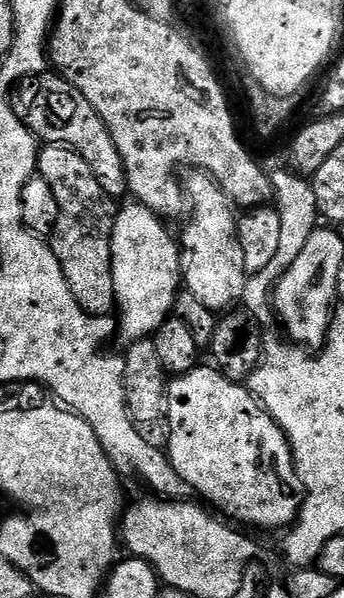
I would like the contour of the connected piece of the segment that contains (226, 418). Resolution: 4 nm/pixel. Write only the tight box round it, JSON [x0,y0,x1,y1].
[167,365,303,528]

